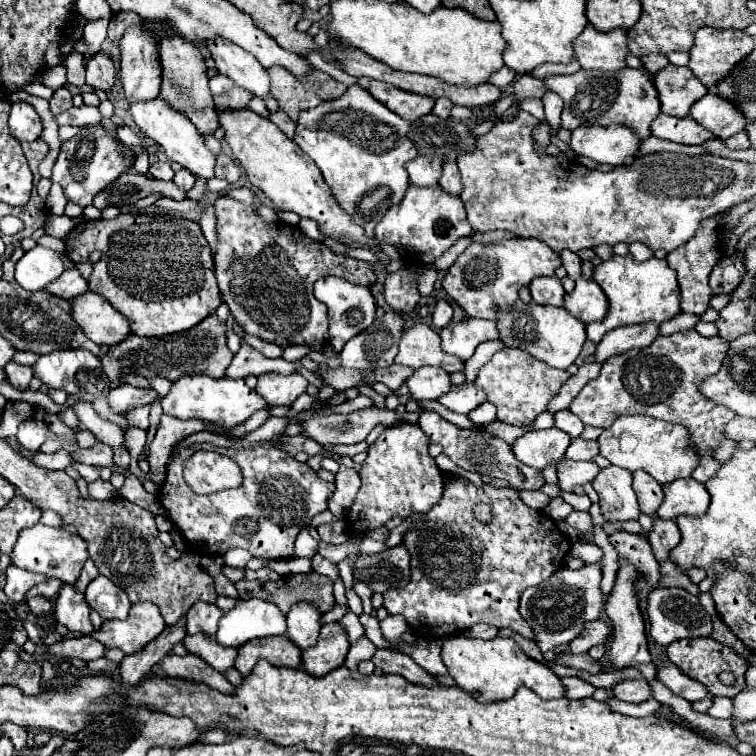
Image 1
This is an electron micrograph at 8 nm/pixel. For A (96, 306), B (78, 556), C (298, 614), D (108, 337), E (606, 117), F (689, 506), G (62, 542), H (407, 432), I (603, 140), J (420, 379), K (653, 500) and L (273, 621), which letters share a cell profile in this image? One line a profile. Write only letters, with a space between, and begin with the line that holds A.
A D
B G
C
E
F
H
I
J
K
L

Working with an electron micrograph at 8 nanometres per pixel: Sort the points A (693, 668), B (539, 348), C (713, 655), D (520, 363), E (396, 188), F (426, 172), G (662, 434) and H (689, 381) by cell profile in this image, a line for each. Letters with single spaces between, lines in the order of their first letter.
A C
B
D
E
F
G
H

